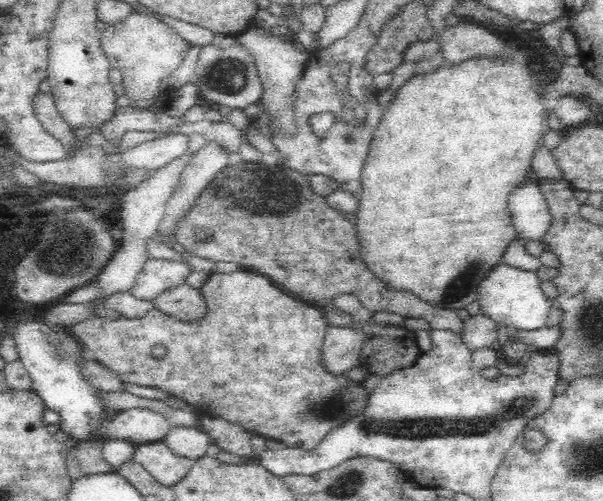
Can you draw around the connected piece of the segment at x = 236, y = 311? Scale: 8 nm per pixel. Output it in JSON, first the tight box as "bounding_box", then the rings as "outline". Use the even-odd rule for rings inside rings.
{"bounding_box":[66,269,368,451],"outline":[[[240,269],[238,273],[212,273],[210,281],[202,287],[208,303],[208,315],[198,323],[180,323],[164,311],[152,309],[142,317],[88,317],[70,325],[66,335],[74,339],[82,355],[102,363],[122,379],[122,383],[158,387],[164,393],[176,395],[188,405],[196,407],[200,415],[210,419],[222,419],[242,429],[282,443],[290,449],[310,451],[322,443],[322,439],[340,423],[354,417],[366,403],[368,395],[362,383],[352,383],[344,375],[328,375],[318,365],[320,345],[326,337],[328,325],[322,313],[308,307],[288,293],[282,293],[264,275]],[[154,345],[166,345],[168,355],[162,361],[152,357]]]}

